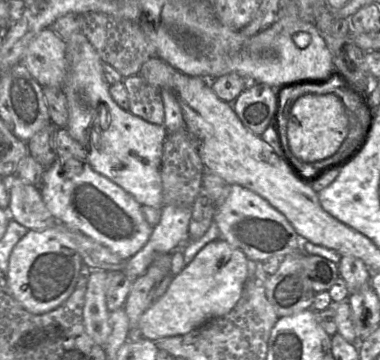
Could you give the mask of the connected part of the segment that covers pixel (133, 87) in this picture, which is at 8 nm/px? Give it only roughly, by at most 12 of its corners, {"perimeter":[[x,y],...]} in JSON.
{"perimeter":[[138,74],[124,78],[128,111],[163,125],[160,89]]}

